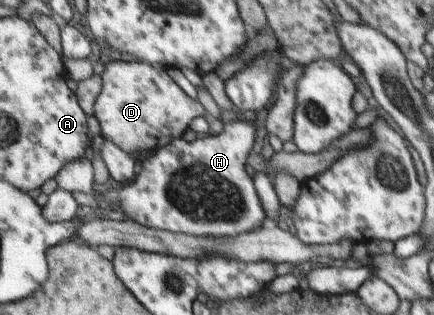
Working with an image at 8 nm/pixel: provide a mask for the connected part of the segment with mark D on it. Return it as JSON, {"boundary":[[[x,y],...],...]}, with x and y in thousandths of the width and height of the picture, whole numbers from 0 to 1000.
{"boundary":[[[263,194],[253,197],[244,210],[244,225],[237,232],[242,248],[242,279],[224,321],[221,365],[237,403],[237,435],[244,444],[256,444],[260,457],[267,457],[297,483],[297,489],[311,489],[316,508],[332,511],[343,495],[334,495],[334,483],[359,483],[369,470],[385,463],[396,451],[399,438],[422,435],[422,419],[431,413],[435,387],[454,368],[472,368],[477,359],[468,330],[459,324],[459,314],[435,311],[394,248],[380,222],[371,216],[357,216],[350,203],[327,197],[281,197]]]}

